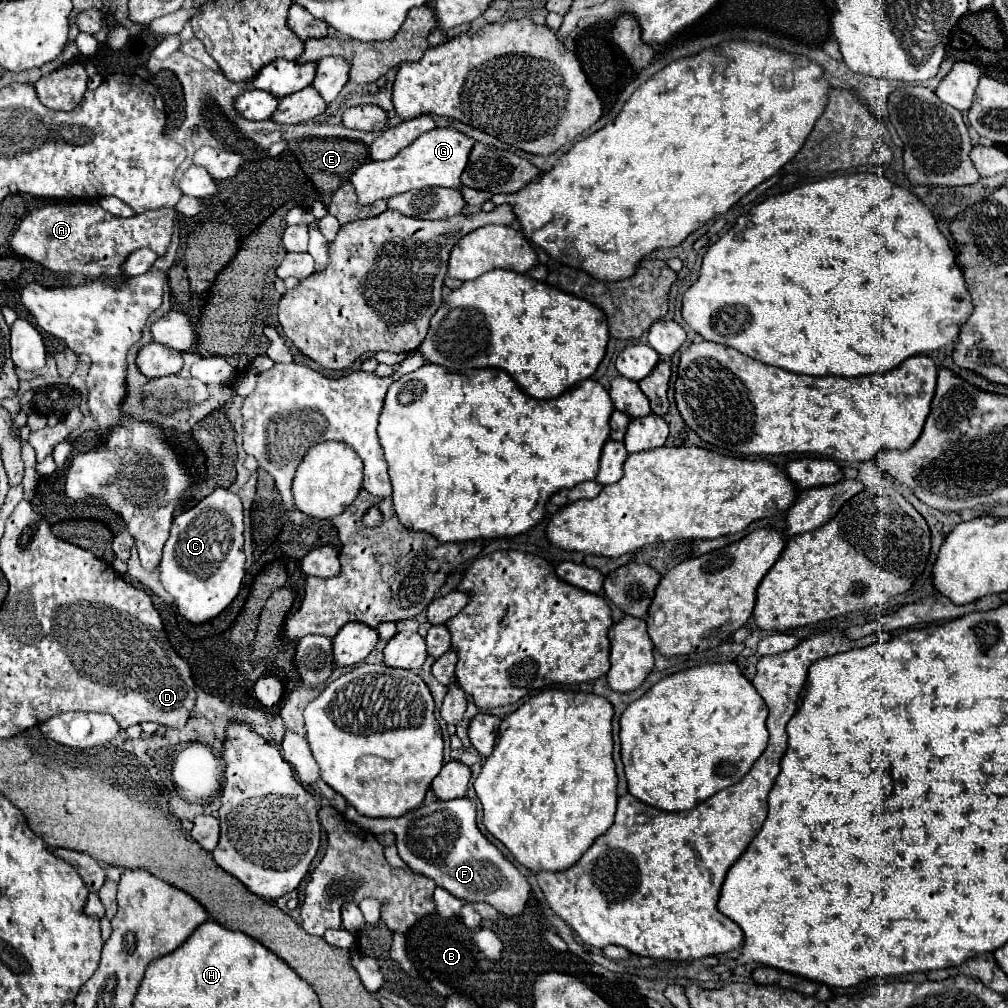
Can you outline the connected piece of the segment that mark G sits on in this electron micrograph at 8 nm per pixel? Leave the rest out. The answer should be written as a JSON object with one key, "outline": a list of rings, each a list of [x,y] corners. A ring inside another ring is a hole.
{"outline":[[[434,128],[422,134],[412,146],[398,152],[394,158],[384,162],[366,162],[362,164],[352,176],[350,182],[356,188],[356,196],[360,204],[372,204],[380,198],[390,198],[396,194],[404,194],[416,188],[430,188],[430,186],[448,186],[460,188],[460,176],[468,164],[468,156],[474,148],[476,140],[470,136],[454,130],[454,128]]]}

